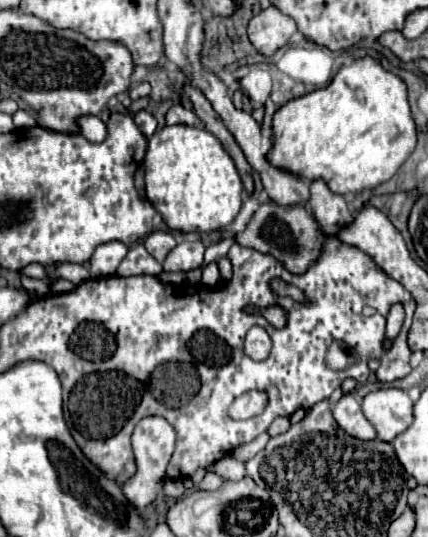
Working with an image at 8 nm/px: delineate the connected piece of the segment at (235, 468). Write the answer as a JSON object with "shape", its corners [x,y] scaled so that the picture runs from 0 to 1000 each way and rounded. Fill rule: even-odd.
{"shape":[[[521,851],[516,858],[484,870],[484,877],[502,877],[507,885],[521,885],[526,896],[558,896],[572,888],[572,866],[544,851]]]}

